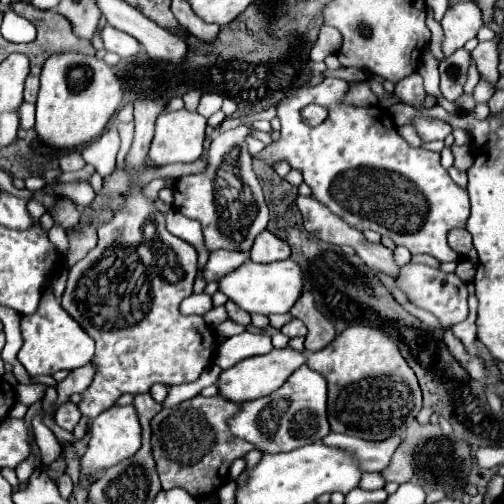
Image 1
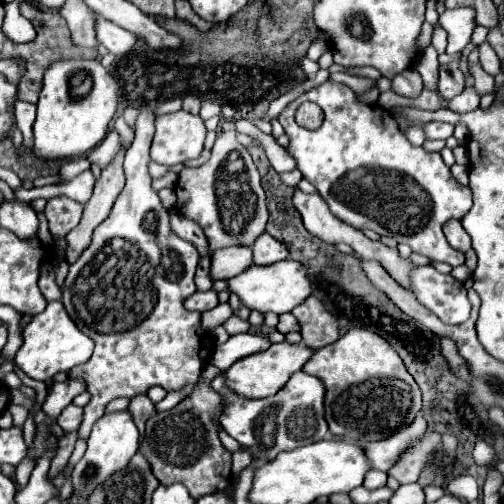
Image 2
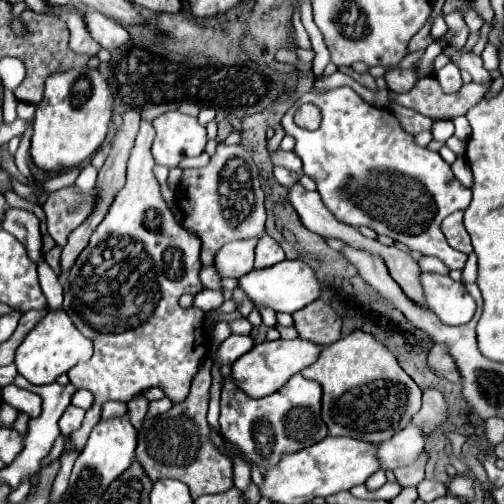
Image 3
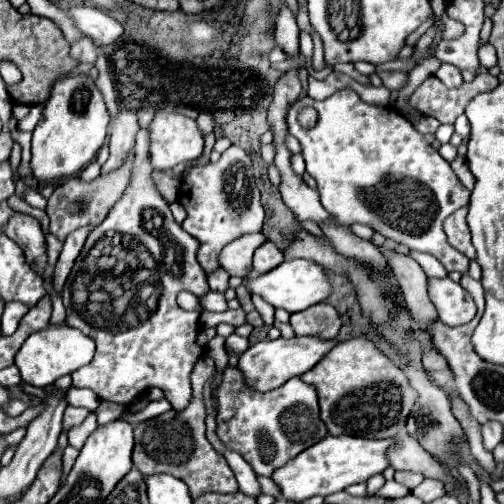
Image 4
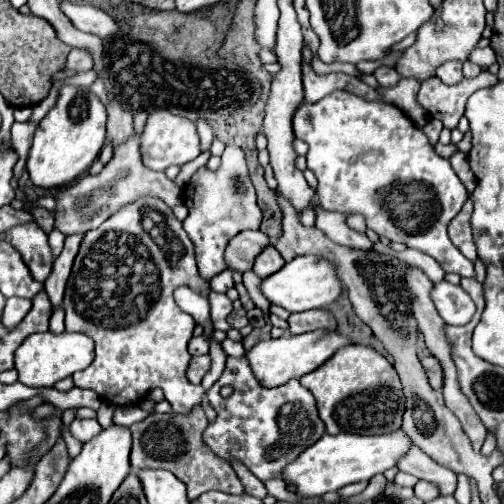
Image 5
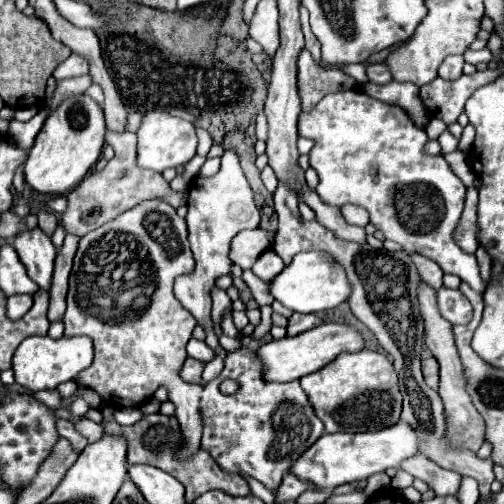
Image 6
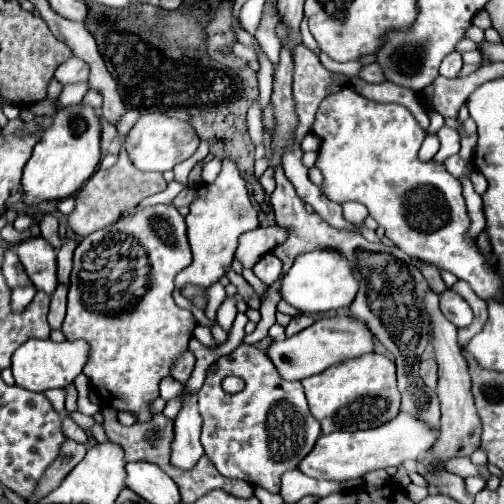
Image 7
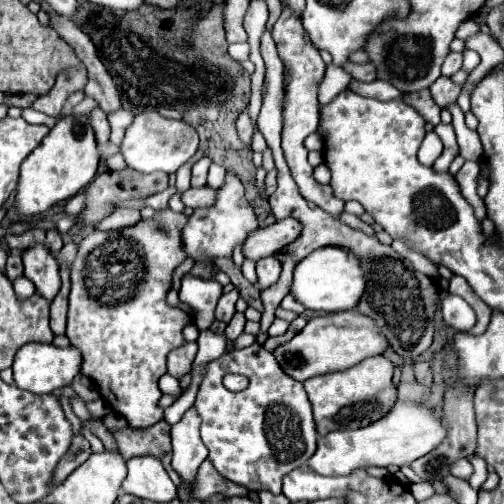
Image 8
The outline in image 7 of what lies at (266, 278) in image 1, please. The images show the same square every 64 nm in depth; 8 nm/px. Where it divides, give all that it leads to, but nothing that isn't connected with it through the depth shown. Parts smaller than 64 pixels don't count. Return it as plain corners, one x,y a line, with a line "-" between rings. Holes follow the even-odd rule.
314,250
308,254
300,254
292,268
280,280
280,296
290,306
294,306
302,314
314,312
328,312
338,310
342,306
350,306
358,292
358,280
352,276
346,258
338,252
328,250

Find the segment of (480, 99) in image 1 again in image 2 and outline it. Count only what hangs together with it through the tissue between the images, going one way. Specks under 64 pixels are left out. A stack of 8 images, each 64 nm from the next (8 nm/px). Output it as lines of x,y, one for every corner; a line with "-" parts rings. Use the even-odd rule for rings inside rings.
480,64
472,66
472,74
474,74
474,78
476,78
474,88
476,88
476,92
478,92
480,96
494,92
494,78
492,78
492,76
488,76
488,74
480,68

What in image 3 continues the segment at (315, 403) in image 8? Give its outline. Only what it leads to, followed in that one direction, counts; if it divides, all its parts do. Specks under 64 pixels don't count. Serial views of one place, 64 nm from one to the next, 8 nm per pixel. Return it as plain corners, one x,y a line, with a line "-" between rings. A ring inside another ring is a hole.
354,330
326,346
318,360
300,372
322,386
322,420
330,436
350,436
364,442
382,442
404,430
420,410
422,390
400,368
396,356
368,332

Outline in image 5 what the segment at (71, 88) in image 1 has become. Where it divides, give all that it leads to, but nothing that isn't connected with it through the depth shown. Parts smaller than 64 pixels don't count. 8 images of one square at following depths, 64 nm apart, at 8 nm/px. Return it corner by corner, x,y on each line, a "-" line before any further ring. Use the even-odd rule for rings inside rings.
64,84
58,92
54,108
40,120
28,156
30,180
46,190
62,188
86,174
90,164
98,158
106,140
106,106
88,88

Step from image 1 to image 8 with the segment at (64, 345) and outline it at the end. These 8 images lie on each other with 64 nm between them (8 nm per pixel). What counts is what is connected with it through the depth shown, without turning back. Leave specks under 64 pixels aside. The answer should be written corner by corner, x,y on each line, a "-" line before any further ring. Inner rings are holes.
28,342
14,356
14,364
12,364
14,382
16,382
16,386
20,386
22,390
28,390
28,392
34,392
34,394
50,394
56,388
70,386
72,380
80,372
80,364
82,364
82,356
80,356
80,350
74,348
74,346
58,348
54,344

